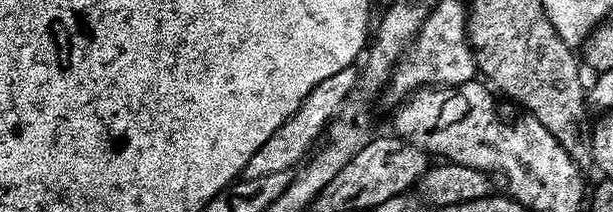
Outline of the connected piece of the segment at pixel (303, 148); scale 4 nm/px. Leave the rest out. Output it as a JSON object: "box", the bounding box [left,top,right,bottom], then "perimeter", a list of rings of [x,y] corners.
{"box":[241,64,360,180],"perimeter":[[[354,64],[337,71],[337,75],[329,75],[329,79],[321,79],[321,83],[317,83],[317,87],[313,87],[313,91],[305,95],[301,107],[297,107],[297,111],[293,111],[291,118],[281,123],[281,127],[277,127],[277,131],[273,131],[273,135],[269,135],[269,139],[261,143],[261,151],[254,153],[249,163],[245,163],[241,174],[242,180],[261,179],[261,175],[294,170],[312,152],[311,147],[319,135],[321,137],[331,122],[338,117],[339,109],[356,92],[355,84],[359,85],[360,81],[360,70]]]}

